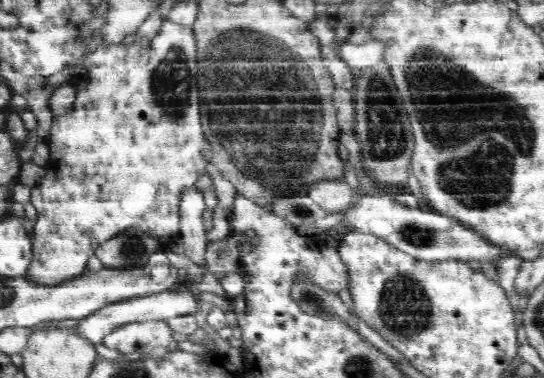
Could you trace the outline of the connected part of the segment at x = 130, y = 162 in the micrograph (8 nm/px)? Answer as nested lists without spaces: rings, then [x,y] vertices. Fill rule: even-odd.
[[[164,19],[158,34],[150,40],[148,46],[141,47],[136,42],[127,45],[121,43],[101,44],[96,50],[84,55],[82,66],[67,80],[70,82],[70,86],[76,87],[76,100],[67,113],[53,117],[49,136],[46,138],[50,159],[45,168],[46,171],[48,169],[54,170],[56,178],[50,178],[50,180],[42,178],[40,183],[31,188],[31,203],[38,212],[38,219],[36,220],[34,241],[32,242],[33,260],[25,276],[33,284],[54,286],[54,284],[64,284],[64,282],[70,282],[72,278],[78,278],[83,272],[88,272],[88,260],[103,243],[128,229],[138,228],[148,237],[161,241],[161,244],[166,244],[166,247],[178,238],[181,224],[180,205],[178,205],[180,196],[184,190],[194,187],[200,174],[206,172],[205,168],[208,163],[208,160],[202,156],[202,149],[208,146],[208,143],[201,127],[197,68],[196,39],[194,39],[192,26],[180,26],[180,24],[174,24],[167,19]]]

